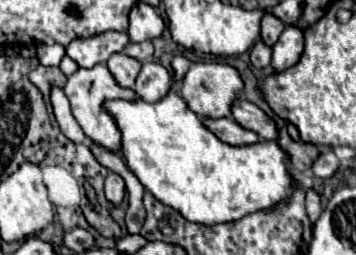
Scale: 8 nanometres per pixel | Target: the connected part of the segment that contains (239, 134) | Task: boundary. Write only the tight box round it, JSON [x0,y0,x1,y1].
[203,119,259,147]

